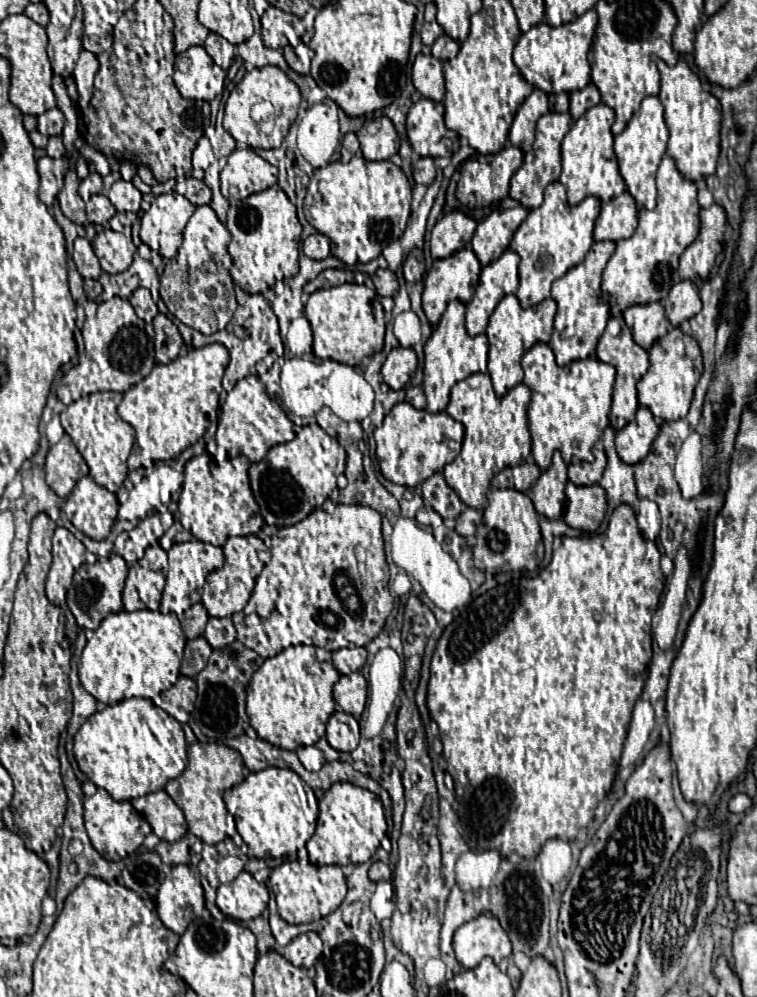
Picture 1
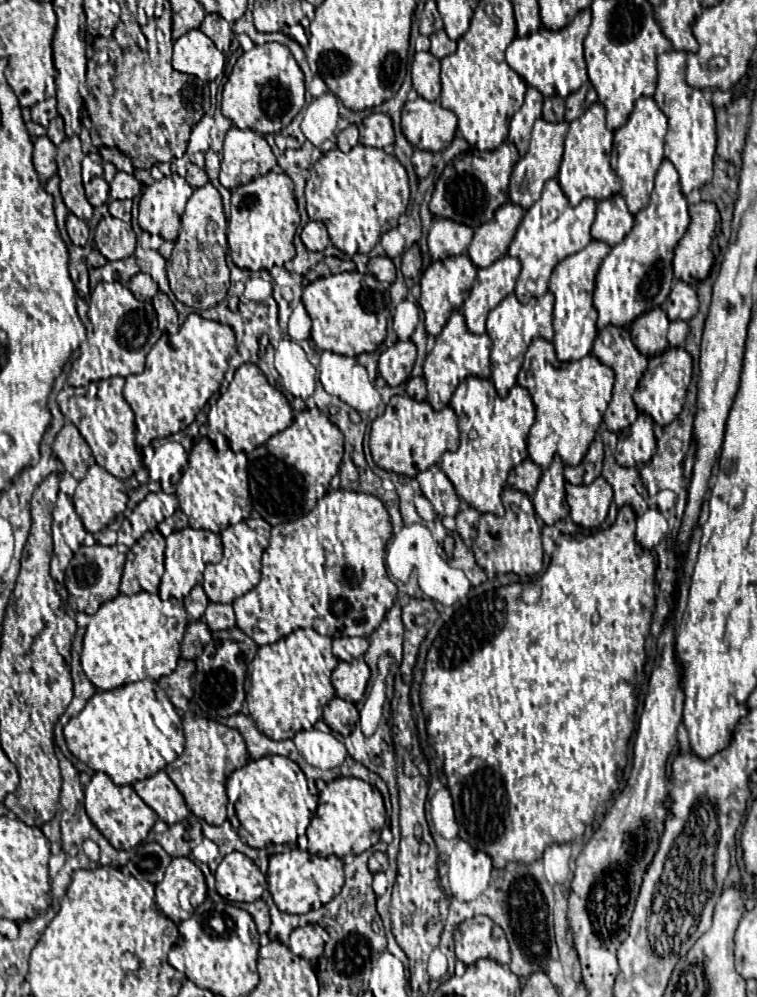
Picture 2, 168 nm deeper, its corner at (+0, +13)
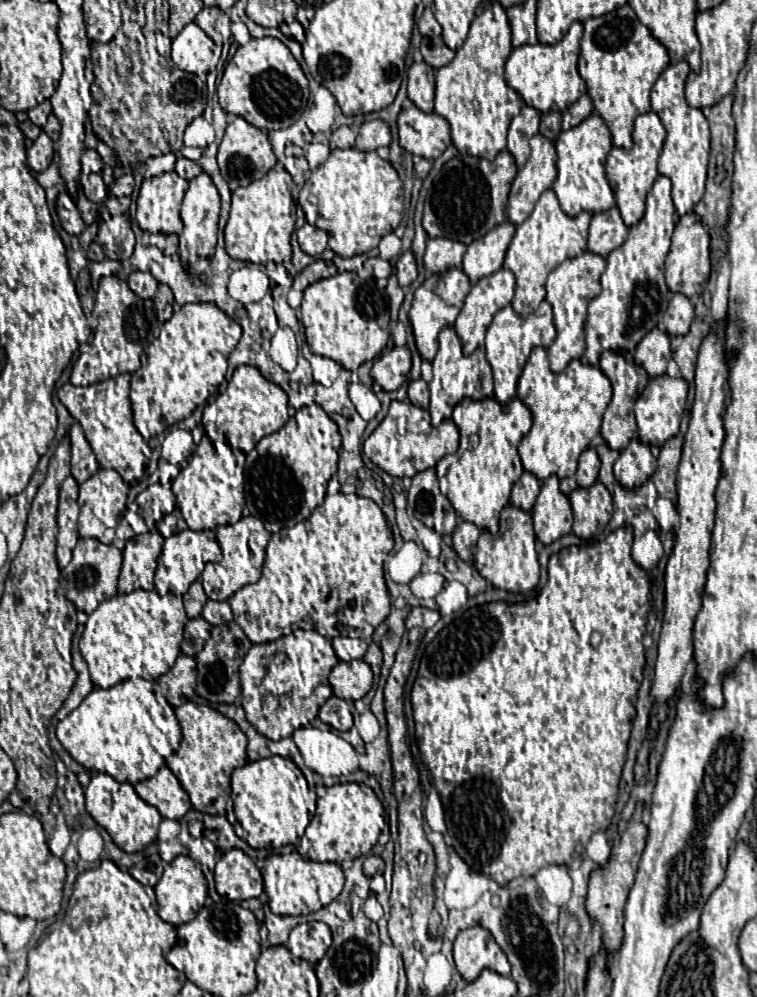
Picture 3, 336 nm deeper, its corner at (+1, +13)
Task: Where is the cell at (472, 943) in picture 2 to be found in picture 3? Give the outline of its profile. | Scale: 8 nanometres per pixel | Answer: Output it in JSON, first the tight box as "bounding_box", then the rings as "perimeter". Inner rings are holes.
{"bounding_box":[453,925,511,981],"perimeter":[[[481,925],[463,929],[453,945],[453,957],[457,971],[465,981],[473,981],[479,977],[481,969],[493,969],[505,977],[511,975],[511,965],[507,955],[497,945],[487,929]]]}

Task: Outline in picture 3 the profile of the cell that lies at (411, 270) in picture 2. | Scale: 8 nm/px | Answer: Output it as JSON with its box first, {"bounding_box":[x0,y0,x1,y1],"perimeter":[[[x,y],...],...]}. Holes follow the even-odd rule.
{"bounding_box":[397,251,417,287],"perimeter":[[[405,251],[397,261],[397,279],[401,287],[409,287],[417,279],[417,263],[411,251]]]}

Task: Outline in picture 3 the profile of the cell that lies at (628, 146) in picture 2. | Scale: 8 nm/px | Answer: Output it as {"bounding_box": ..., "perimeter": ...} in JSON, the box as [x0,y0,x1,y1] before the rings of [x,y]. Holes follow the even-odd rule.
{"bounding_box":[605,111,667,227],"perimeter":[[[653,111],[643,113],[635,119],[633,147],[631,149],[613,147],[607,155],[607,163],[605,163],[607,179],[609,179],[609,185],[615,193],[615,201],[617,201],[617,207],[621,211],[621,217],[629,227],[635,225],[643,217],[645,195],[651,189],[655,177],[659,175],[657,173],[657,159],[659,159],[659,153],[661,153],[661,147],[663,147],[663,141],[665,141],[665,133],[667,131],[663,129],[661,119]]]}

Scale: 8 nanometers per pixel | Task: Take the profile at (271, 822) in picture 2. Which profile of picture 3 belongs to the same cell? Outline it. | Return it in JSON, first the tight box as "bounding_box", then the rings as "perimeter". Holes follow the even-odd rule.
{"bounding_box":[231,757,316,849],"perimeter":[[[267,757],[245,763],[233,771],[231,789],[235,793],[235,817],[247,832],[245,841],[253,849],[275,849],[297,843],[297,835],[301,837],[311,821],[310,811],[316,810],[316,793],[309,789],[300,769],[285,757]]]}

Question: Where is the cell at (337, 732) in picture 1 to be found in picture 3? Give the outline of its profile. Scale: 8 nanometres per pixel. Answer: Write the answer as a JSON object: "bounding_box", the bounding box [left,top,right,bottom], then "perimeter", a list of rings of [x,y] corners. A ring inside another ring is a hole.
{"bounding_box":[319,697,353,731],"perimeter":[[[329,697],[319,711],[319,719],[337,731],[349,731],[353,727],[353,715],[348,701],[339,697]]]}

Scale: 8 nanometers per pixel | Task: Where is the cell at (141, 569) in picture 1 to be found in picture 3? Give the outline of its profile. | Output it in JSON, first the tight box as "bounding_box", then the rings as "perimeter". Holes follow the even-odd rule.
{"bounding_box":[118,529,164,594],"perimeter":[[[155,529],[137,535],[125,543],[122,567],[118,579],[118,594],[129,594],[140,588],[153,591],[157,557],[164,538]]]}

